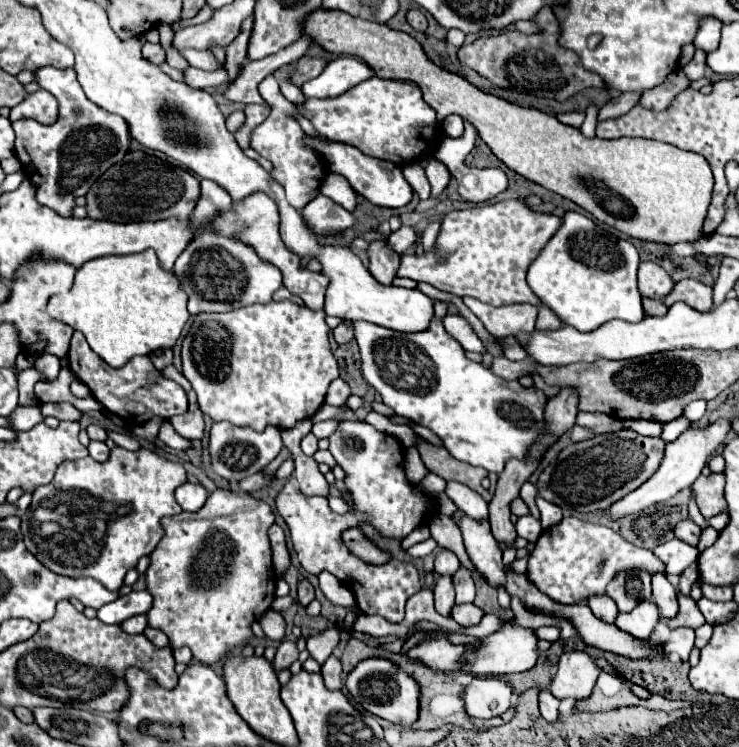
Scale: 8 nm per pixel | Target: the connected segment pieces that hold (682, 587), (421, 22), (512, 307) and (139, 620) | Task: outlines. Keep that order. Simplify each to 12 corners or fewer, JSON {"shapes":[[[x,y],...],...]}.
{"shapes":[[[695,561],[681,574],[677,589],[690,596],[697,579]],[[409,10],[407,22],[425,32],[427,18],[421,10]],[[463,302],[495,338],[531,334],[539,308]],[[143,614],[121,624],[125,632],[143,632],[147,620]]]}

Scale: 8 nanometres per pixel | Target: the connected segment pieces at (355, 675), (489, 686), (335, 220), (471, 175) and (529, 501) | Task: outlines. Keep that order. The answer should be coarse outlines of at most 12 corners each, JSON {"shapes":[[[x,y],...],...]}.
{"shapes":[[[361,660],[345,686],[367,712],[411,726],[419,686],[397,664]],[[473,678],[461,698],[473,718],[501,716],[511,686]],[[323,194],[303,208],[315,234],[341,232],[351,214]],[[447,162],[467,202],[485,202],[507,188],[499,167],[471,170]],[[526,481],[520,490],[520,497],[530,514],[540,520],[535,499],[537,488]]]}

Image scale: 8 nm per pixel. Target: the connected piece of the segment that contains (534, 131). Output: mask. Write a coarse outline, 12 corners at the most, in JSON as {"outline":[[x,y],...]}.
{"outline":[[317,8],[303,34],[415,82],[517,174],[659,244],[705,238],[709,162],[585,138],[481,92],[387,24]]}

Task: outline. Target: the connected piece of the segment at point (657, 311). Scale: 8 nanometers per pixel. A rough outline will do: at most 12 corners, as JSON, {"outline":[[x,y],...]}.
{"outline":[[643,298],[645,316],[665,316],[663,300]]}

